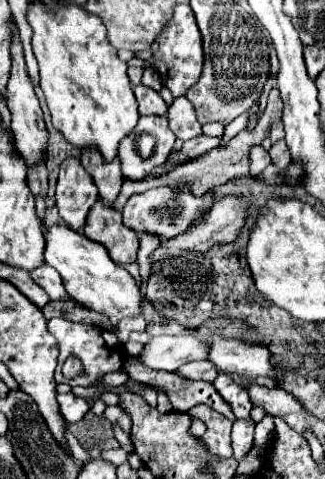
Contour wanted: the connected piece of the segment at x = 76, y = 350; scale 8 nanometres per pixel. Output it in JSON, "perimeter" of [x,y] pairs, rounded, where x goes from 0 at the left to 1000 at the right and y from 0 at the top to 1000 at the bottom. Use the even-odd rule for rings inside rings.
{"perimeter":[[[154,666],[148,670],[148,691],[172,704],[178,712],[178,729],[185,729],[185,741],[178,741],[178,766],[172,766],[172,795],[178,800],[209,800],[215,808],[228,804],[252,804],[252,808],[271,808],[283,804],[302,787],[338,779],[338,775],[357,775],[375,766],[375,754],[382,754],[382,741],[369,745],[338,745],[338,724],[326,720],[320,712],[320,691],[308,683],[283,683],[283,678],[252,678],[252,674],[222,674],[222,670],[203,670],[203,666]],[[209,745],[234,745],[252,754],[252,783],[246,787],[228,787],[228,791],[203,791],[191,783],[191,762]]]}

